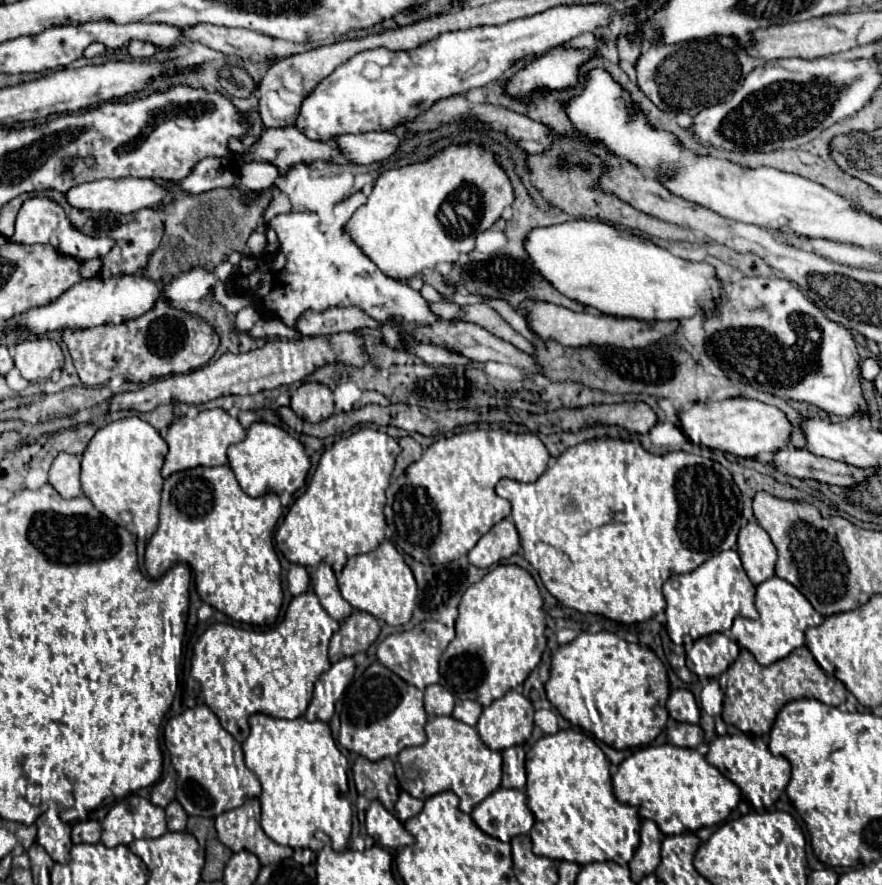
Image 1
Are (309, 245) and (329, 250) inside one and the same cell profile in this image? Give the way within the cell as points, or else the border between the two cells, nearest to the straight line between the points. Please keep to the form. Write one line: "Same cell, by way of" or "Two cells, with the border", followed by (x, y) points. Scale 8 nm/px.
Same cell, by way of (317, 250)

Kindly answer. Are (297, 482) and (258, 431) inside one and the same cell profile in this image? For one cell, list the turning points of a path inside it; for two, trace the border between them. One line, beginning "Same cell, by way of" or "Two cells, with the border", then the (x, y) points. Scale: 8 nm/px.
Same cell, by way of (284, 452), (268, 432)

